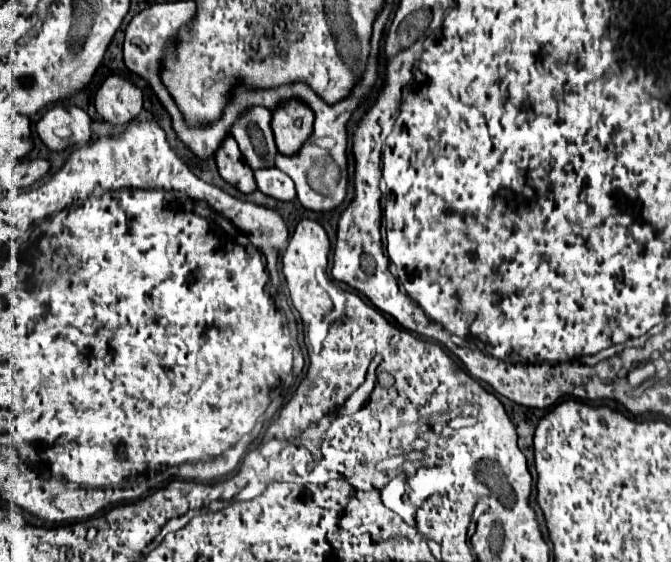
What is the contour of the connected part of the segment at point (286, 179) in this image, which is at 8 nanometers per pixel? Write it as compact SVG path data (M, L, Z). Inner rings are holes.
M278 168L254 170L254 180L256 180L260 192L264 192L266 196L272 196L276 200L292 200L296 196L294 182L290 182L290 176L286 176Z

